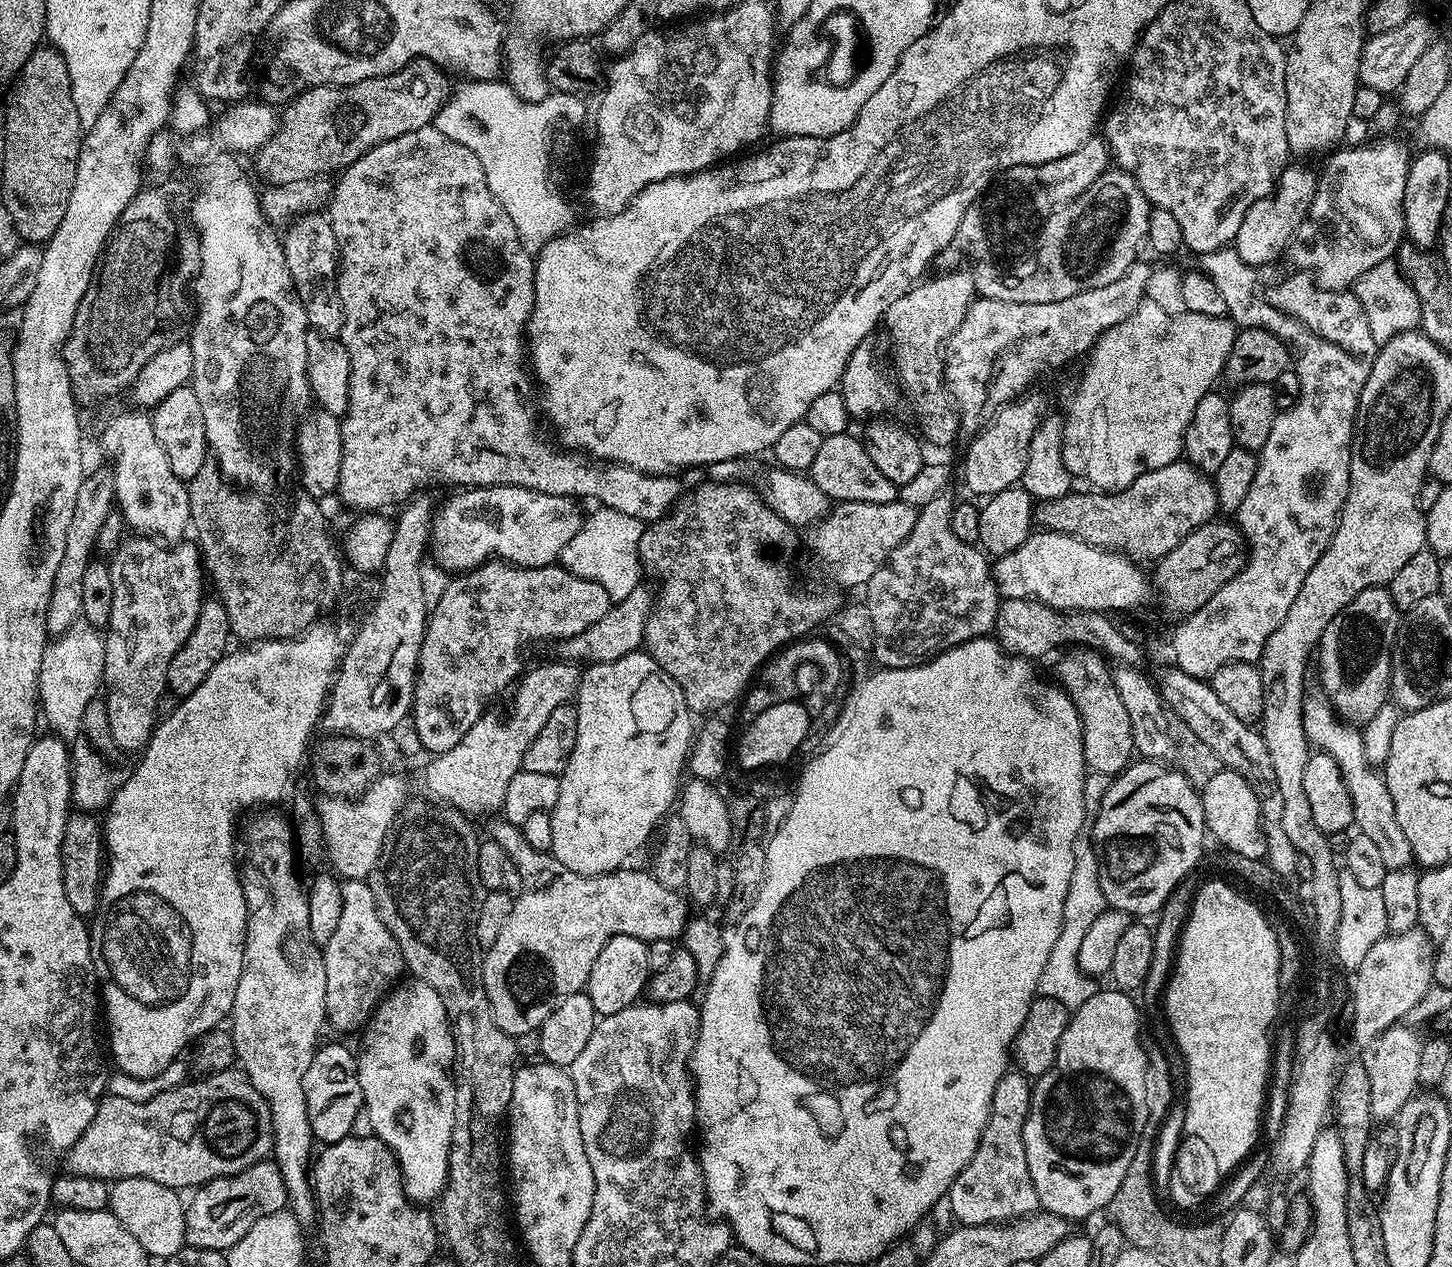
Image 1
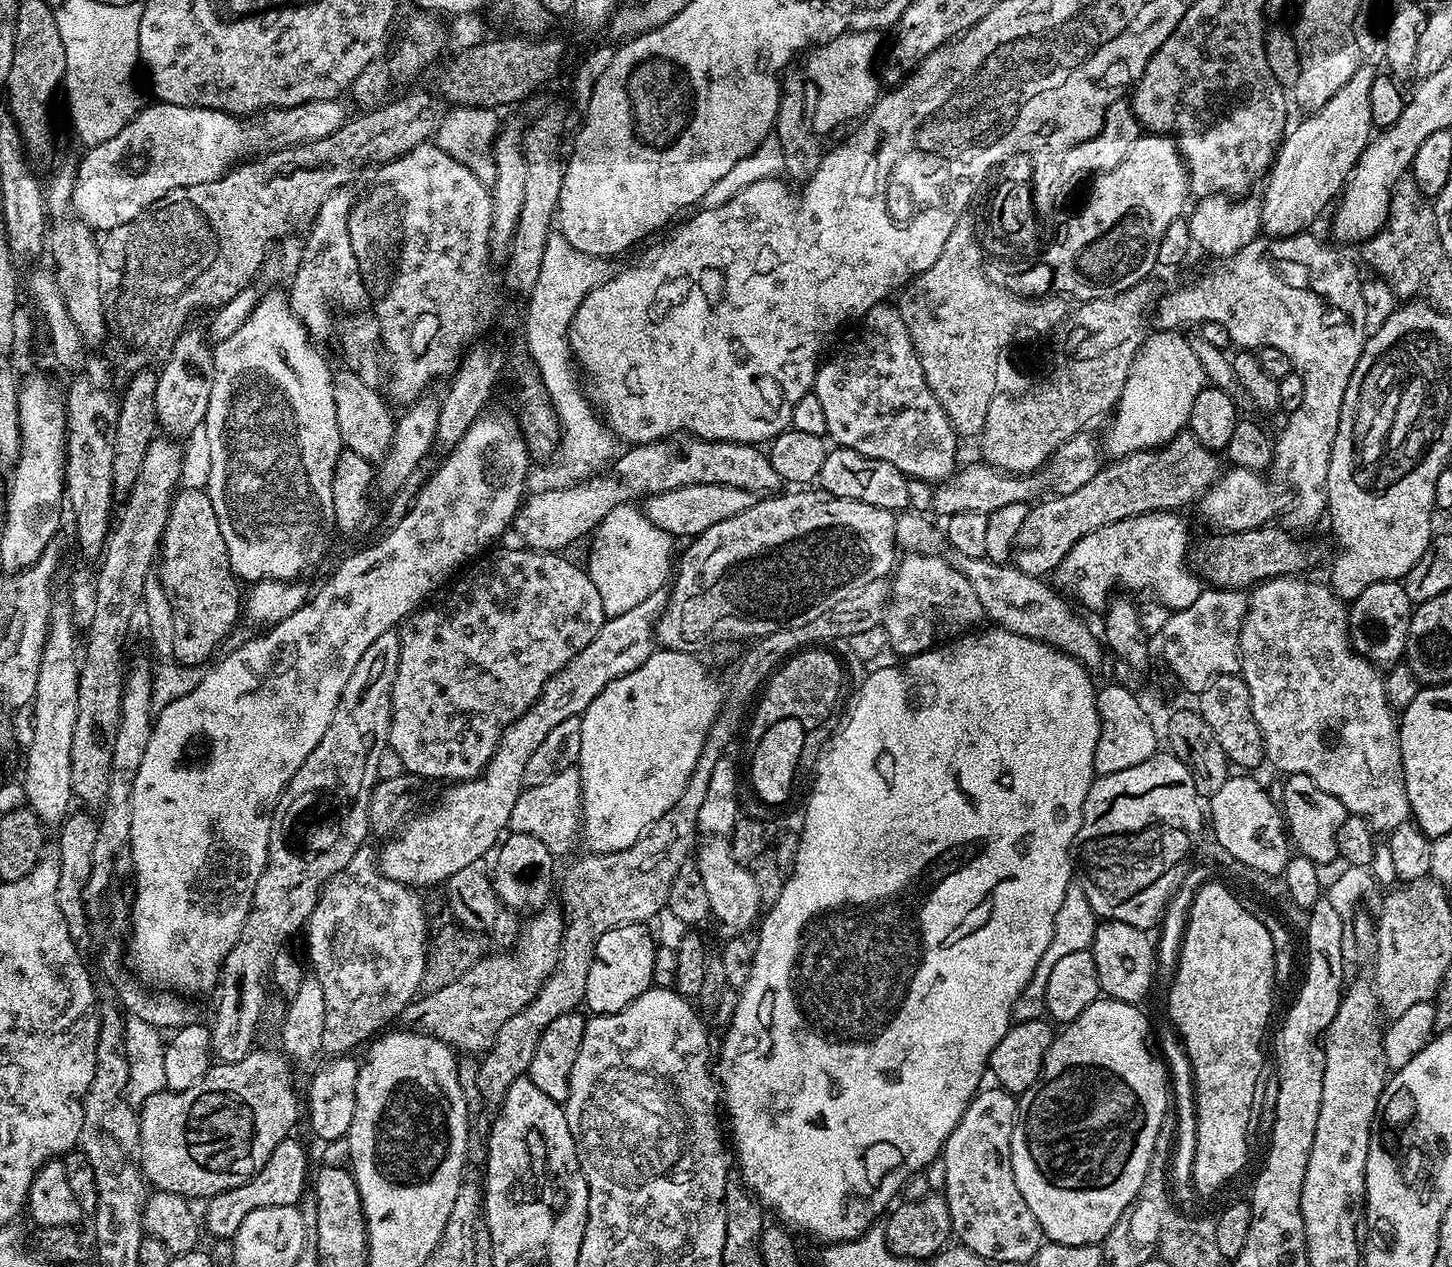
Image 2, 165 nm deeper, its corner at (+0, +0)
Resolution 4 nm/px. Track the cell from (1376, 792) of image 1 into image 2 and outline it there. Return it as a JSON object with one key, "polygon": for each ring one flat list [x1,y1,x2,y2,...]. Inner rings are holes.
{"polygon":[[1277,578,1263,581,1251,589,1248,601,1248,614,1244,618,1244,626,1240,629,1240,653,1242,655,1242,675,1250,686,1252,695,1252,709,1262,730,1264,751,1267,759,1272,760,1276,768,1281,768,1284,774,1306,774,1322,790,1334,794,1338,802,1349,814,1364,816,1372,823,1373,829,1384,834,1391,832,1398,826,1409,823,1410,809,1408,795,1404,785,1404,771,1402,770,1402,750,1400,749,1400,725,1394,715,1394,709,1388,704,1385,673,1371,660,1360,655,1352,647,1352,639,1348,636,1348,608,1327,583,1315,584,1308,578]]}

